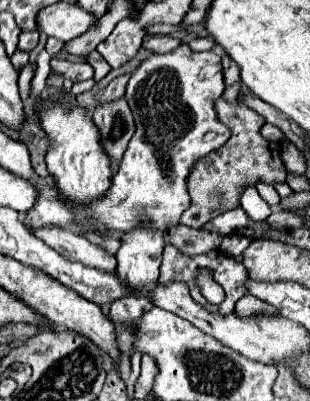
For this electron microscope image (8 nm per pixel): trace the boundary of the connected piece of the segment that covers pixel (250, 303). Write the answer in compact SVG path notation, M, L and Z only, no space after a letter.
M246 294L236 302L236 314L242 318L248 318L254 314L278 314L278 312L274 312L274 308L270 308L270 304L266 304L264 300L258 300L256 296Z

